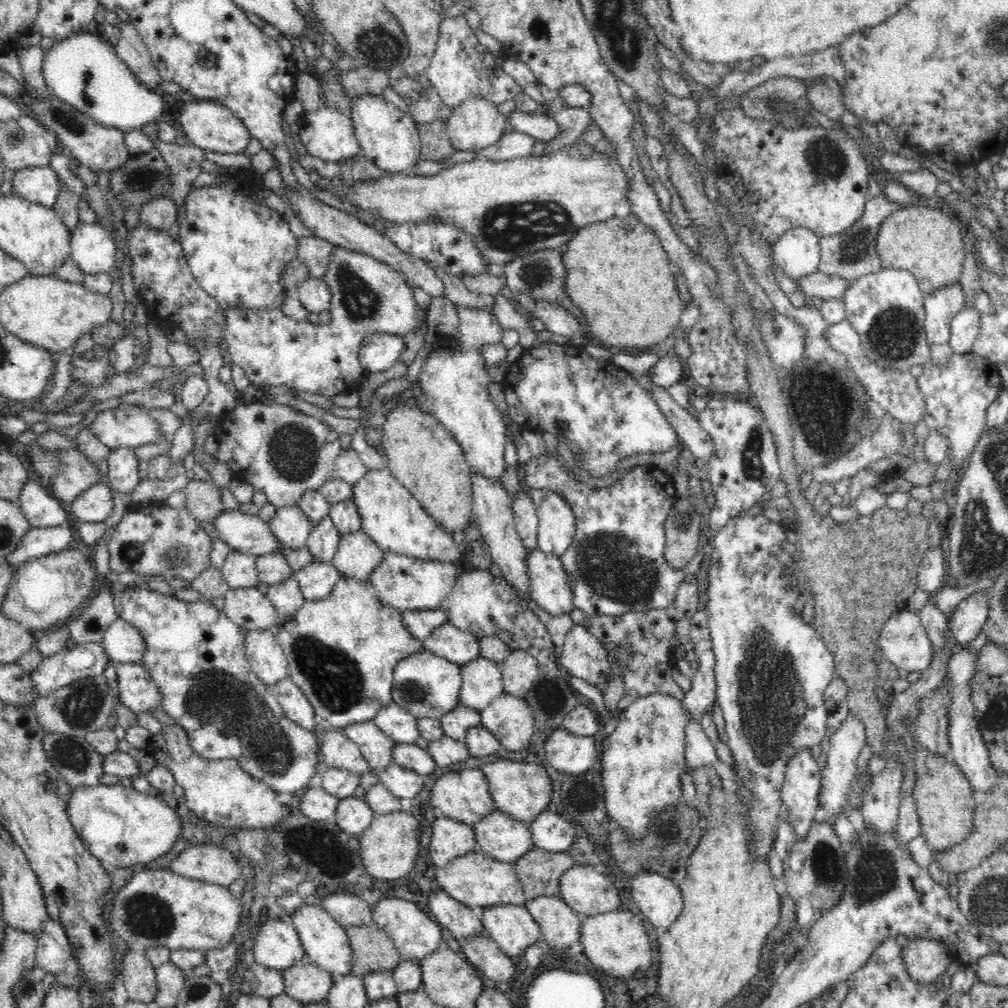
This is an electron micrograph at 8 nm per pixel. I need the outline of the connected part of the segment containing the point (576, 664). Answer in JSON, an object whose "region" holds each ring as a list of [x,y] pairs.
{"region":[[[573,624],[566,633],[560,662],[571,674],[604,691],[611,678],[607,650],[584,624]]]}

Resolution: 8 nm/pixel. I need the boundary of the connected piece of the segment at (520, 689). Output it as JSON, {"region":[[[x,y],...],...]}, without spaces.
{"region":[[[514,650],[499,663],[503,674],[504,693],[518,697],[526,696],[538,676],[536,655],[528,650]]]}

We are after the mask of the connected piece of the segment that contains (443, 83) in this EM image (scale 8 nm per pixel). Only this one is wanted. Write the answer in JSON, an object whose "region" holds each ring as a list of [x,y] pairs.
{"region":[[[467,16],[440,21],[437,49],[432,64],[426,70],[428,83],[433,85],[444,104],[452,110],[470,96],[485,98],[496,105],[514,100],[516,94],[522,92],[522,87],[502,71],[503,61],[478,42],[467,21]]]}

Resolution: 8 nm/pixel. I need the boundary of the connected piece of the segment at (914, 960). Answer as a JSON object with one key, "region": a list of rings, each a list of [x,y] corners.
{"region":[[[916,939],[902,948],[908,975],[918,984],[932,984],[950,968],[956,958],[943,942]]]}

